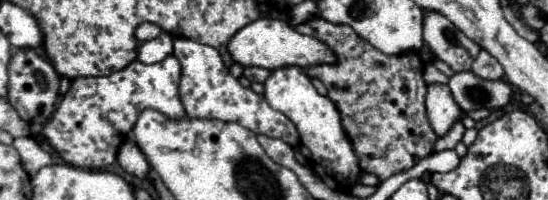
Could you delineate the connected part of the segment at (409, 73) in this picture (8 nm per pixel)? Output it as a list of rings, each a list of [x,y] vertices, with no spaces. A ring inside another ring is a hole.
[[[313,18],[295,26],[295,30],[325,42],[337,54],[337,64],[311,66],[307,74],[319,78],[327,86],[327,94],[341,112],[343,128],[349,134],[365,172],[385,180],[413,168],[433,152],[439,136],[425,114],[427,84],[423,80],[423,60],[417,52],[387,56],[359,38],[353,28],[331,24],[323,18]]]

